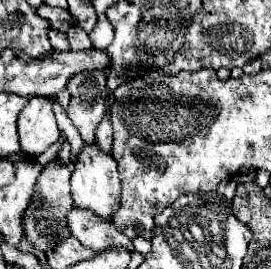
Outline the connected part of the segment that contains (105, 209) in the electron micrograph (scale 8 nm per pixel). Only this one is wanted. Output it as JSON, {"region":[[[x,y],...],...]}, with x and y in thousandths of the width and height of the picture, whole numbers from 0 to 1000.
{"region":[[[306,535],[306,558],[292,572],[292,595],[277,610],[269,654],[262,654],[262,729],[284,773],[328,781],[351,803],[410,825],[417,796],[439,781],[446,751],[446,677],[432,654],[432,602],[402,572],[373,572],[343,535]]]}

